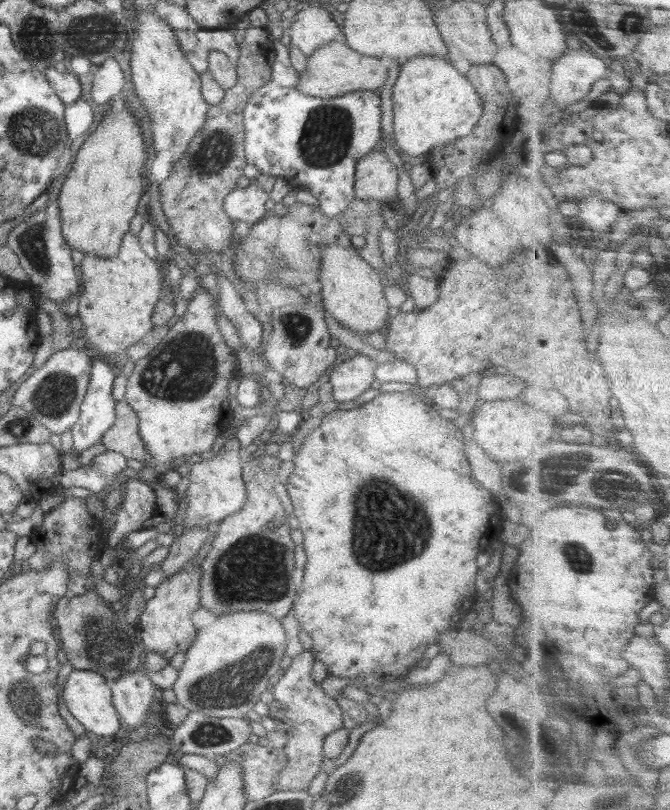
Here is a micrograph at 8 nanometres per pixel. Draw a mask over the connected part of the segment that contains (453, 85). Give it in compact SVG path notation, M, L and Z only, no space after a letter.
M422 55L403 61L400 74L392 88L393 106L393 145L400 152L406 152L414 161L419 156L429 156L437 147L471 134L476 123L481 119L483 106L475 86L460 74L451 60L436 55Z

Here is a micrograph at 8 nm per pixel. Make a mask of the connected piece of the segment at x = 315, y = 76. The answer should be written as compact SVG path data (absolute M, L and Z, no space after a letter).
M332 41L319 46L307 57L306 72L299 74L297 89L316 98L331 99L357 90L376 91L388 78L388 69L379 57L360 54L344 42Z

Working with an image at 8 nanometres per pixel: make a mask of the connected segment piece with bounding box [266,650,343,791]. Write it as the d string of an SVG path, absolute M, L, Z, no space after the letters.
M305 650L293 656L290 666L282 671L281 677L272 685L274 700L268 707L269 716L275 722L275 730L268 731L269 745L280 748L289 758L288 766L276 776L278 791L304 791L309 788L312 779L322 772L324 757L324 739L327 734L343 727L342 711L334 698L324 693L320 684L316 684L312 672L313 654Z

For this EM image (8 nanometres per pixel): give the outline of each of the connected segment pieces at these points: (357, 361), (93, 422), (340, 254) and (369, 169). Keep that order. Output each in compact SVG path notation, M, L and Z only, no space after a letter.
M365 355L346 358L330 374L329 382L333 386L330 391L332 399L337 400L338 403L356 400L374 382L376 367L375 362Z
M106 360L92 363L90 382L80 408L79 420L71 428L73 445L79 454L100 443L104 433L112 428L116 420L117 401L112 397L114 373Z
M328 245L327 247L322 248L320 259L320 280L315 283L315 285L317 285L322 292L324 309L328 316L333 317L348 330L354 333L357 332L359 336L372 334L372 332L385 331L390 318L388 315L389 306L383 292L384 286L381 283L378 272L372 269L354 248L344 248L340 245Z
M382 149L372 150L356 163L355 196L376 199L379 204L396 200L398 169Z

